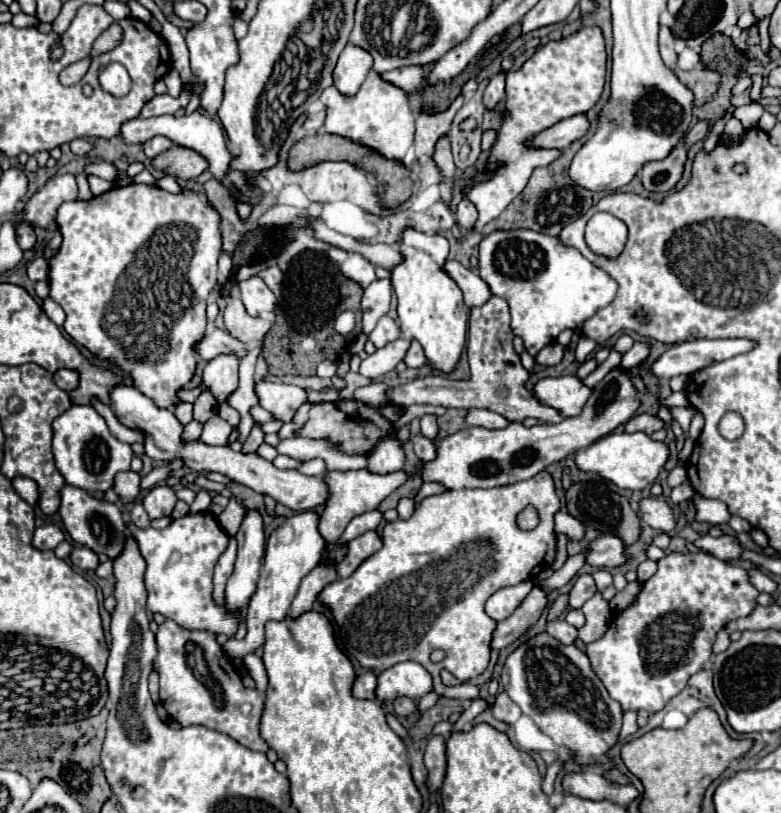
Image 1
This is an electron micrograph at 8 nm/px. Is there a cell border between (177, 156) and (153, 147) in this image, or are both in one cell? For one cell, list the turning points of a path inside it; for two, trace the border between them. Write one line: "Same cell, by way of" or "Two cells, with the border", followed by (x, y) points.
Two cells, with the border (151, 161), (155, 157), (158, 157), (160, 154), (162, 154), (162, 152), (166, 152), (166, 150), (169, 150), (173, 145)

